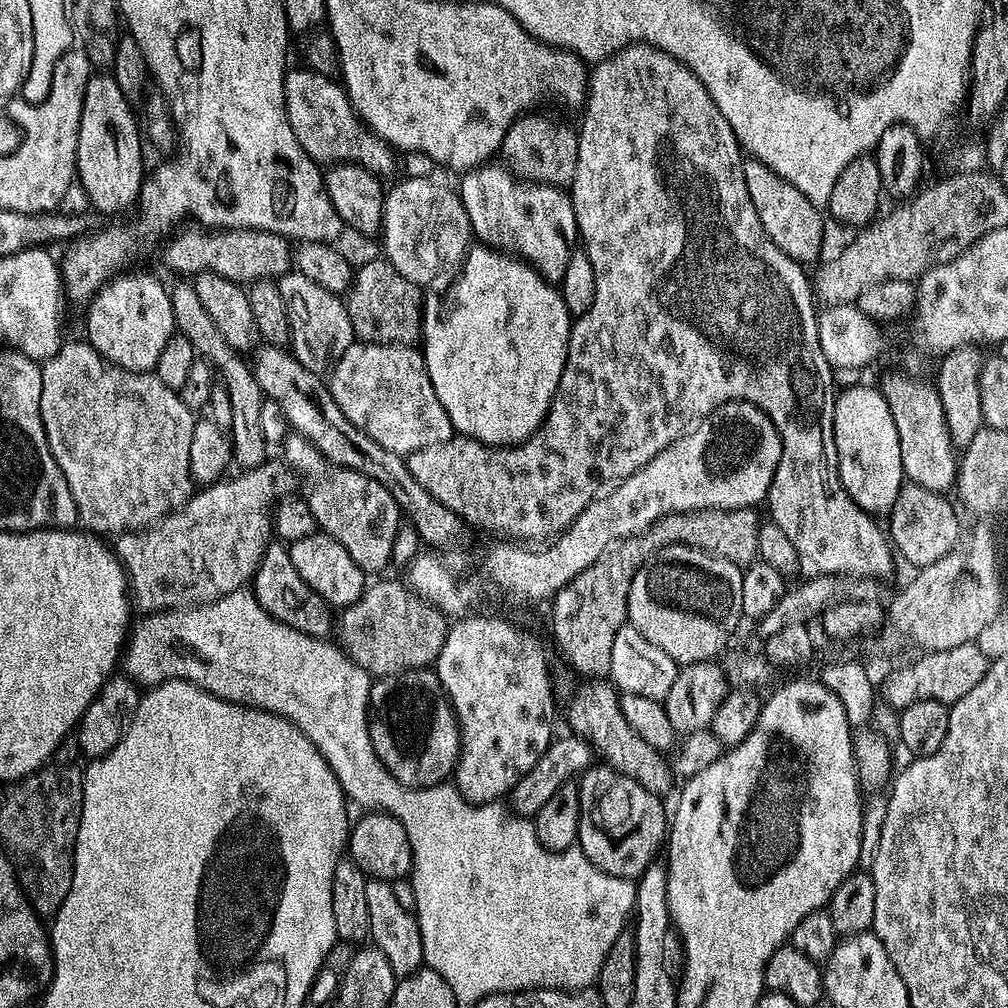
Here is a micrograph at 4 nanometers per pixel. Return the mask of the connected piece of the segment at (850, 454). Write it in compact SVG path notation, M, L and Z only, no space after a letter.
M861 382L837 391L834 446L846 494L850 494L853 502L869 516L880 518L891 512L906 477L902 470L902 449L898 447L898 429L890 415L890 406L886 406L886 398L879 387L867 388L866 384Z

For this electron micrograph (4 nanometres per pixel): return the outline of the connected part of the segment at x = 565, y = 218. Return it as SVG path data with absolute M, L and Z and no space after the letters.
M489 162L481 164L479 168L470 168L459 177L459 180L460 201L462 206L466 206L466 218L470 218L473 237L481 245L509 253L523 260L543 280L559 285L562 274L566 274L566 265L570 262L570 254L578 244L571 195L563 188L555 188L549 184L529 184L526 180L520 180L500 162Z

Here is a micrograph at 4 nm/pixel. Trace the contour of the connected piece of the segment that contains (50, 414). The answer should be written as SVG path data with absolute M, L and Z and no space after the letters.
M66 342L60 347L58 354L54 354L50 359L43 361L40 373L42 374L42 398L40 399L42 426L46 430L46 438L50 450L54 454L54 462L58 462L62 474L66 478L66 486L70 486L70 494L74 494L79 523L89 533L105 534L104 532L112 532L111 534L123 534L129 530L146 528L155 524L163 516L169 516L171 512L175 512L176 509L192 499L194 481L190 468L190 442L194 413L180 401L177 389L162 386L162 382L152 372L131 372L125 368L120 368L117 364L110 363L87 342L81 342L81 344Z

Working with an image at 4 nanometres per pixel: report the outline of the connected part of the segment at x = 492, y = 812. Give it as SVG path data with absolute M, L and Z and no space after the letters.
M247 587L239 588L236 592L226 594L222 598L218 598L209 604L197 604L194 608L172 608L169 612L153 612L143 617L144 621L140 625L131 629L130 635L125 643L122 653L122 672L128 679L136 681L137 685L143 686L145 689L155 688L157 684L163 684L165 680L185 680L191 684L198 685L202 690L206 690L210 694L214 694L223 700L229 700L235 704L247 704L250 708L261 708L264 712L272 712L275 716L280 716L284 720L289 720L294 726L298 726L298 730L302 730L302 734L306 734L306 738L310 738L310 742L314 742L314 746L322 754L322 758L326 758L326 762L330 766L330 770L334 770L334 774L338 778L338 782L342 786L347 799L353 805L361 804L364 810L371 810L373 812L387 812L389 816L398 818L398 822L402 822L402 830L406 830L406 838L410 838L410 850L412 851L412 870L410 879L412 882L412 889L414 890L414 902L416 903L416 911L414 913L420 933L422 934L422 954L424 955L424 964L430 970L434 970L434 974L442 974L442 978L446 981L446 986L450 986L450 990L454 994L457 1005L475 1006L479 1000L484 999L485 996L496 996L499 992L531 992L534 988L563 988L565 990L579 990L581 988L592 988L595 985L598 974L602 970L602 962L606 962L606 954L610 954L610 946L614 946L614 942L626 931L627 922L633 915L636 907L636 886L635 883L626 878L618 878L614 874L606 874L602 870L598 870L598 866L594 866L594 862L590 862L590 858L586 858L586 854L579 846L573 846L562 850L561 852L547 852L538 842L536 831L532 825L532 820L526 816L518 816L513 814L507 807L503 808L503 803L493 802L490 804L472 804L459 790L457 790L455 783L445 782L443 784L435 784L429 788L411 788L402 782L398 782L398 778L394 778L394 774L390 774L386 770L386 766L378 758L378 754L372 745L370 738L370 730L368 729L368 695L372 689L374 680L365 668L360 668L354 663L352 659L346 655L344 649L337 646L331 639L321 638L319 636L311 636L310 634L302 634L302 630L294 630L294 626L286 626L282 622L278 622L266 610L262 610L262 606L258 602L255 592L249 590Z

